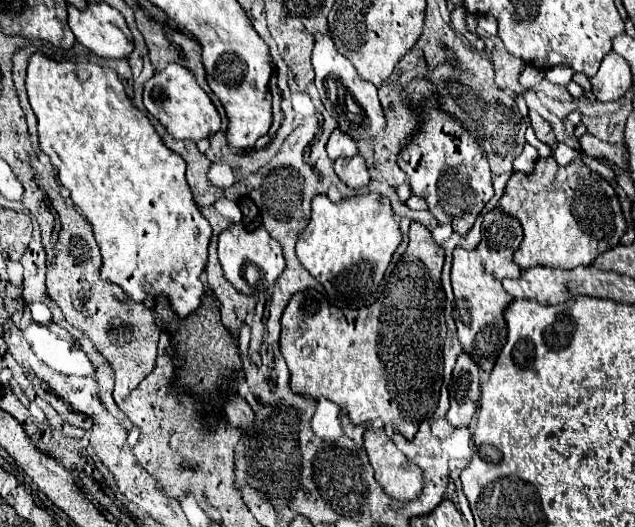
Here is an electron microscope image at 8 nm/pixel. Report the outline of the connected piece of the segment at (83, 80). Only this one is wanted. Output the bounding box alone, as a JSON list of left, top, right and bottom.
[26,53,212,317]

